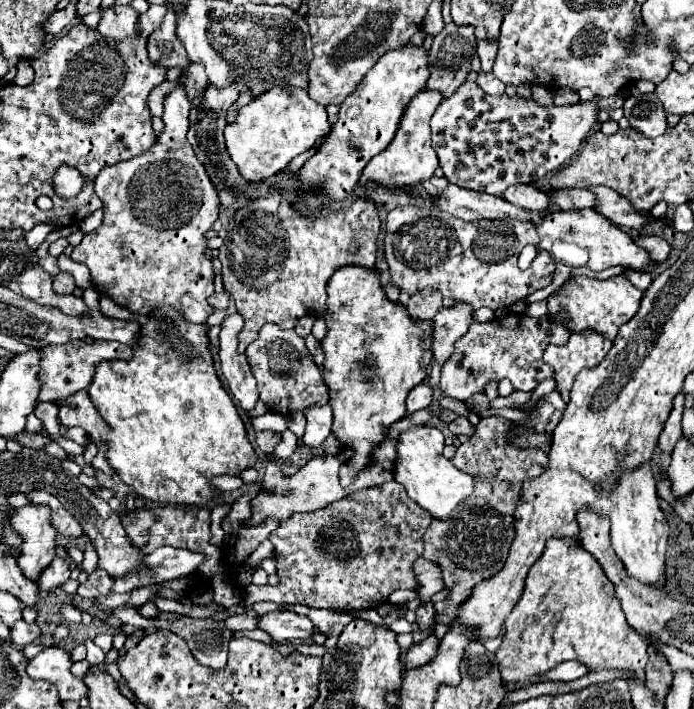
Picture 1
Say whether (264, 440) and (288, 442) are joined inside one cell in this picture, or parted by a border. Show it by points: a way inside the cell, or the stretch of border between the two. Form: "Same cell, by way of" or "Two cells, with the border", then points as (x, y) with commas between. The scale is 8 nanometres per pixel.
Two cells, with the border (274, 453), (276, 446), (279, 444), (279, 441), (281, 440), (280, 435)

